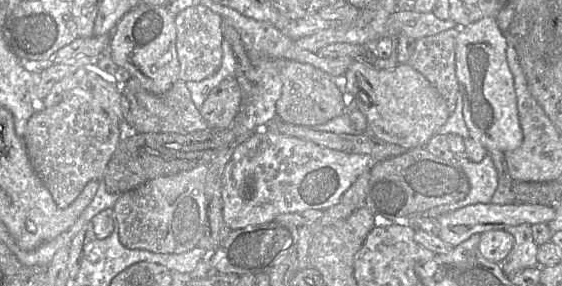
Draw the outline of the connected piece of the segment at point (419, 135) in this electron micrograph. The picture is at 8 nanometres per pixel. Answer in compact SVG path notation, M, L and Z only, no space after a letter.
M360 58L354 59L345 72L347 79L347 98L354 98L368 122L368 131L384 142L411 149L426 146L437 134L438 129L446 123L450 116L446 101L438 90L418 70L406 64L398 64L394 69L376 69L366 65Z

